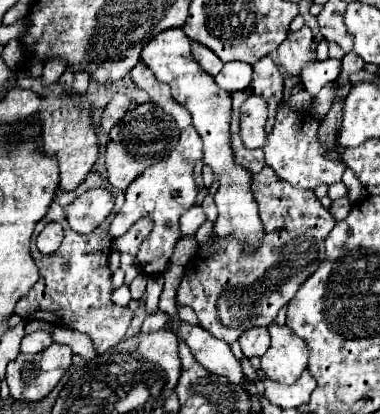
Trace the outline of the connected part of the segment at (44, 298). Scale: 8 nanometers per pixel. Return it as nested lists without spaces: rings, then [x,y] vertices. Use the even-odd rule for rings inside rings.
[[[52,204],[48,214],[36,224],[36,230],[32,234],[32,258],[40,270],[40,278],[34,288],[18,300],[16,314],[22,316],[22,320],[26,322],[44,320],[62,328],[90,334],[96,352],[106,354],[124,338],[132,320],[132,310],[120,308],[110,300],[112,282],[108,272],[108,254],[112,240],[108,236],[108,226],[112,216],[106,218],[106,222],[102,222],[94,232],[80,234],[66,224],[66,216],[62,210],[62,204]],[[48,222],[60,222],[64,226],[64,242],[54,254],[42,254],[36,248],[36,236]]]

